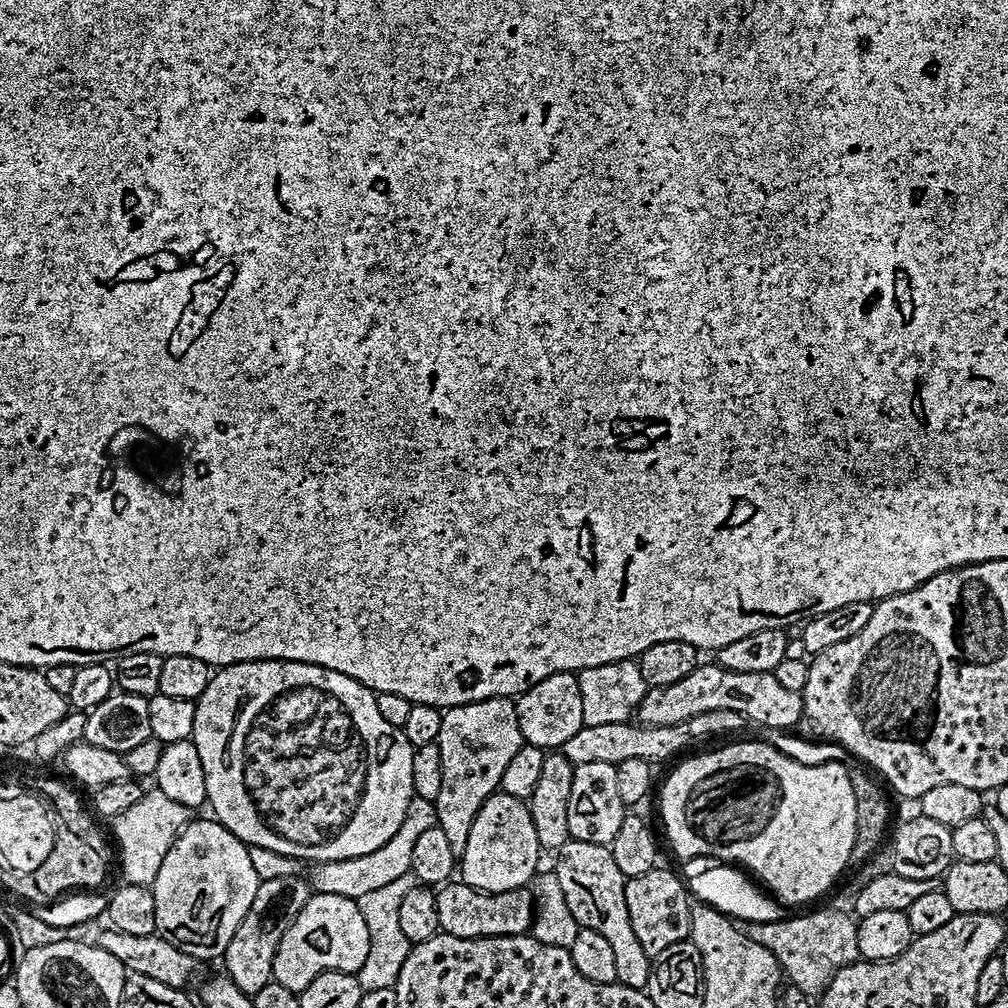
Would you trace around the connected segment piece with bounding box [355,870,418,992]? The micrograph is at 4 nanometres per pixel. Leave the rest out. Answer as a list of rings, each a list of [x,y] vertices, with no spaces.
[[[409,870],[402,874],[402,878],[394,878],[394,882],[378,890],[370,890],[356,900],[358,910],[366,921],[366,930],[370,930],[370,950],[366,950],[366,962],[362,962],[359,972],[355,973],[365,992],[396,986],[402,962],[406,962],[410,947],[406,934],[402,934],[402,925],[398,922],[398,910],[402,906],[402,898],[406,898],[406,890],[417,887],[417,884],[416,875]]]

